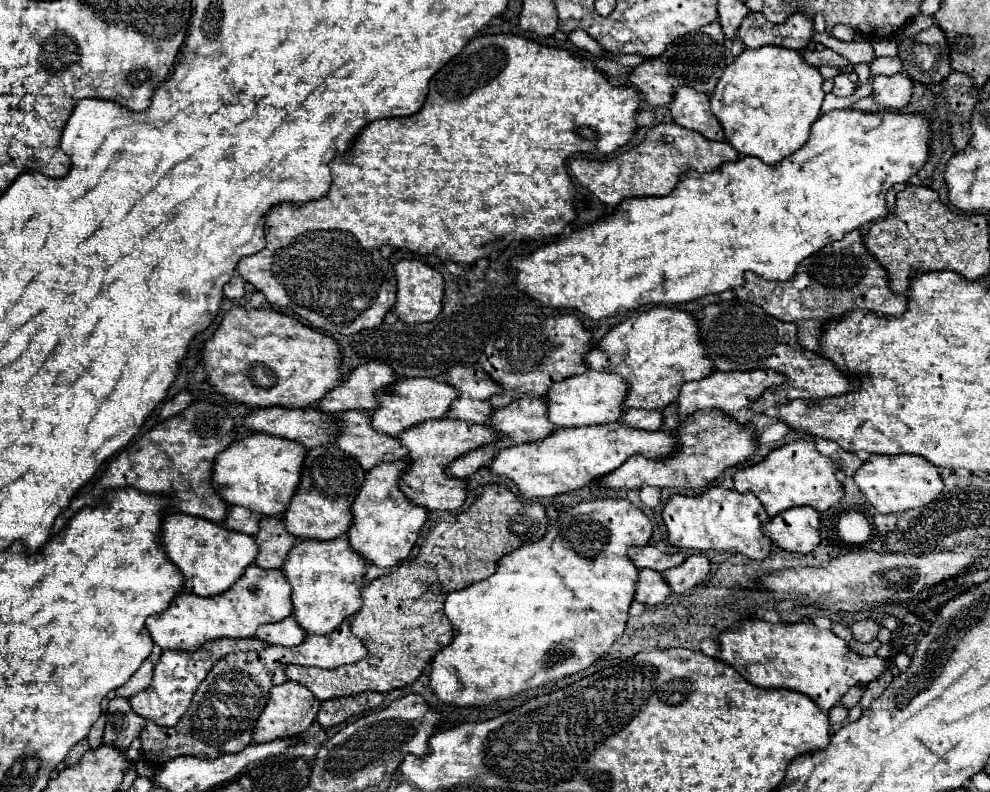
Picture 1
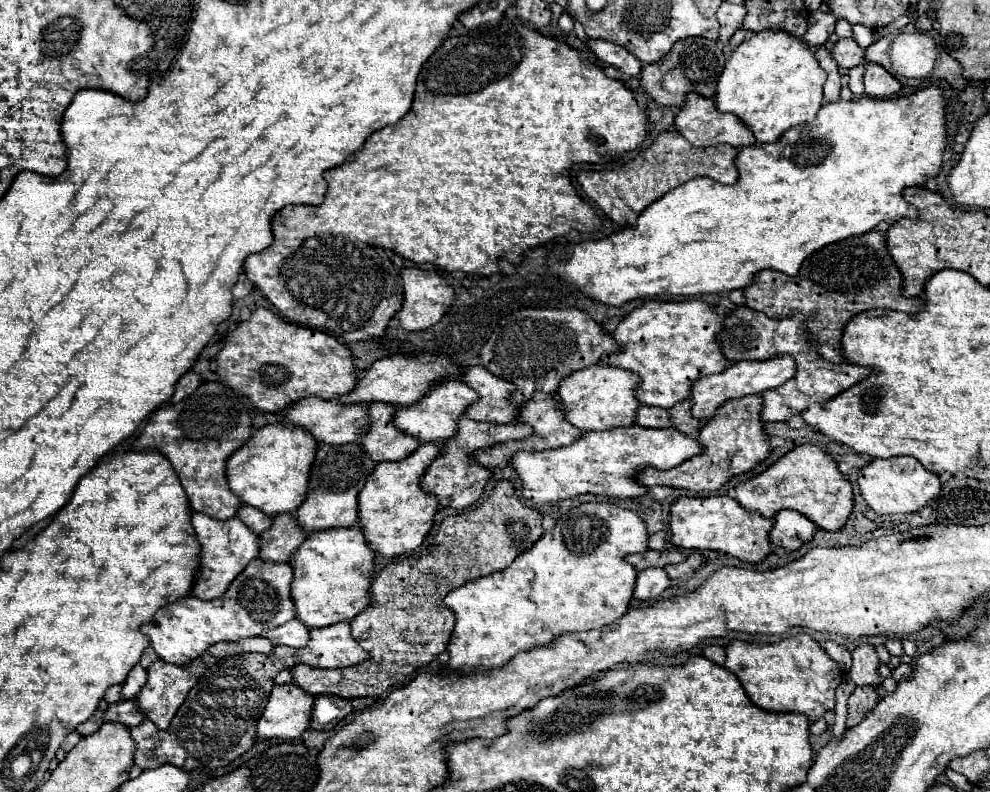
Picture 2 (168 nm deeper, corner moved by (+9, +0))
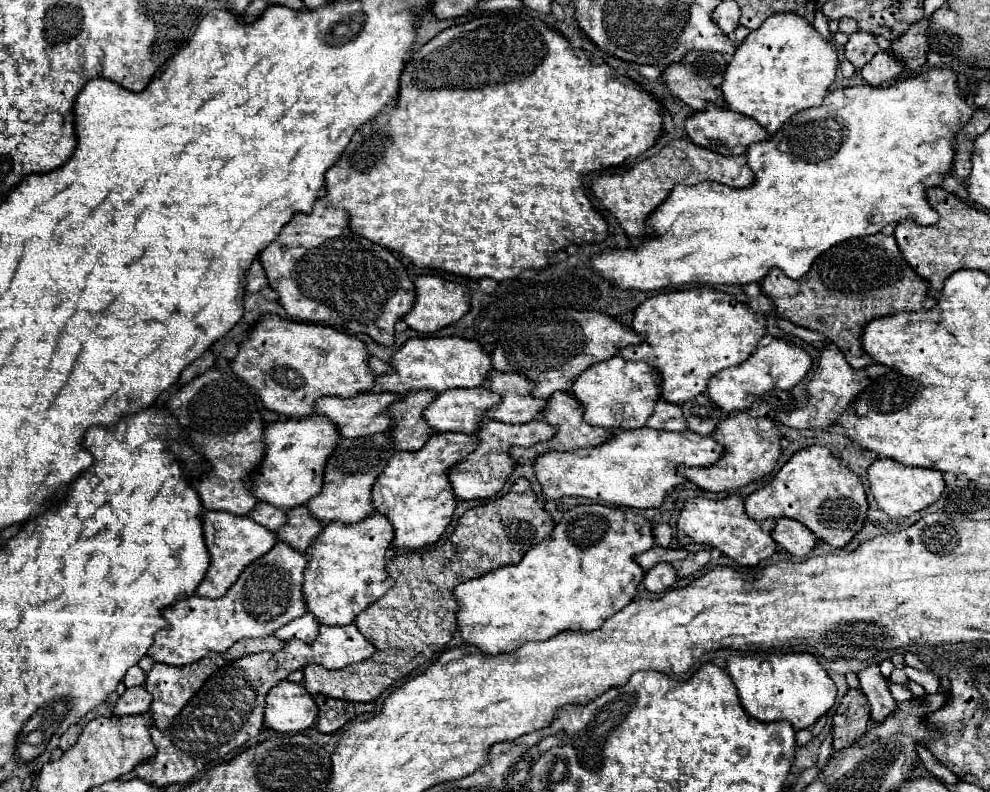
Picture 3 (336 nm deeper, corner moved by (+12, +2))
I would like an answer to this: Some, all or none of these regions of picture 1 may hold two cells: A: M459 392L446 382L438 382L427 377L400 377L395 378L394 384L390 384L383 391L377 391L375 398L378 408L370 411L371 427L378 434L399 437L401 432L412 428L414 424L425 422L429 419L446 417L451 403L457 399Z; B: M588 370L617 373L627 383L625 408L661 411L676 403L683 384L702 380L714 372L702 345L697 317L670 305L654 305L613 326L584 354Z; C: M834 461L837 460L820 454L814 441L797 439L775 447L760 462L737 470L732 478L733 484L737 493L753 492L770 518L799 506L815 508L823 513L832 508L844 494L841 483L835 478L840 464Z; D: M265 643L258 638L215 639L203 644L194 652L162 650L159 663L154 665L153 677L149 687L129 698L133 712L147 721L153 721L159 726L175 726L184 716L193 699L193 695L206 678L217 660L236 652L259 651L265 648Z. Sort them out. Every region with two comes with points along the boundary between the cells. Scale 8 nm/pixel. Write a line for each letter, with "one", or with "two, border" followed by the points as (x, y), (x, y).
A: one
B: one
C: one
D: one

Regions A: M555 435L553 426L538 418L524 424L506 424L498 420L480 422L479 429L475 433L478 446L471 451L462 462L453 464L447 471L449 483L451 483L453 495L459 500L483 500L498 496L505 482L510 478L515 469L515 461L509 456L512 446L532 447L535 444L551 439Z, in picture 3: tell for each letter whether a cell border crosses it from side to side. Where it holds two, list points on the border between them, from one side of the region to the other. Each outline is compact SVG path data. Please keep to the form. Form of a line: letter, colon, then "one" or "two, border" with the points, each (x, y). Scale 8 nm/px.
A: one

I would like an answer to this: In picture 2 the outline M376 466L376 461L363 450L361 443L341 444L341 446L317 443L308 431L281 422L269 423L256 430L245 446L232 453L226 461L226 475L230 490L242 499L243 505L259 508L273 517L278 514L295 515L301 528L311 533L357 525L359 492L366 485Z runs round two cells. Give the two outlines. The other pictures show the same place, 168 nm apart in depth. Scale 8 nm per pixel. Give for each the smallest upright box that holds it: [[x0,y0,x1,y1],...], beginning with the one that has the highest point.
[[226,423,318,516],[295,443,376,533]]

